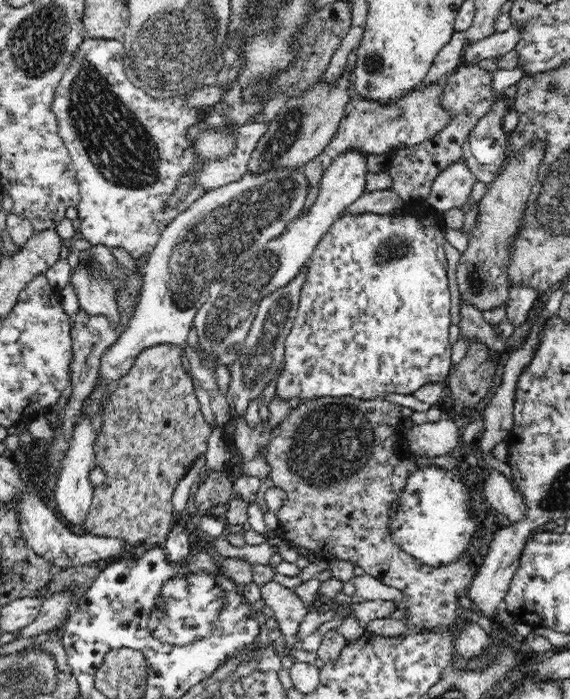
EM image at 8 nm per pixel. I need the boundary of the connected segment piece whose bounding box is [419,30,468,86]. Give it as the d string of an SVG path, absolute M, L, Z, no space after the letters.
M455 30L450 42L438 51L428 74L419 86L432 84L432 82L442 80L443 76L453 73L463 63L463 52L467 46L465 32Z

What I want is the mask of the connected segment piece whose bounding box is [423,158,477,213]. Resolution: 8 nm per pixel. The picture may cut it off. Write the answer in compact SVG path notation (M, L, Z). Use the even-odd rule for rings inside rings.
M463 158L444 169L435 179L430 194L423 199L434 210L442 213L470 204L472 190L477 182Z

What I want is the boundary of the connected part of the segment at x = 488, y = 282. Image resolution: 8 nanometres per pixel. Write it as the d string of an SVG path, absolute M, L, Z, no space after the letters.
M532 143L523 148L519 159L513 158L510 163L503 166L500 176L488 185L485 195L479 200L479 208L476 226L470 231L469 243L465 253L462 254L456 269L456 278L459 288L459 295L466 305L476 307L478 311L484 312L498 308L509 301L509 264L511 261L511 246L515 236L521 229L524 210L527 208L527 200L531 188L539 180L539 166L544 158L544 143Z

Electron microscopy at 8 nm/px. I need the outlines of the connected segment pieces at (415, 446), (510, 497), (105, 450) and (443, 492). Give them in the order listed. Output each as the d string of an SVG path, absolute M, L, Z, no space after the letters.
M449 418L413 425L404 436L406 448L418 457L449 455L462 440L456 425Z
M494 469L489 472L484 485L486 500L512 524L520 524L528 516L528 506L522 496L514 490L512 482Z
M159 344L146 350L142 350L134 360L134 364L130 367L130 371L117 381L116 387L108 397L108 406L106 412L102 416L102 422L99 427L97 440L94 444L95 457L94 463L104 469L107 478L100 486L95 487L92 504L88 510L88 518L84 522L83 530L85 534L90 534L100 537L119 538L127 543L136 545L137 543L146 543L149 546L163 545L170 528L173 527L175 522L179 519L172 504L172 496L176 488L176 484L184 478L184 475L190 466L194 464L194 460L198 459L203 453L207 452L209 438L211 436L210 426L203 418L200 404L198 403L197 396L194 389L194 378L185 374L182 369L182 352L181 347L174 344Z
M426 467L413 472L390 522L390 534L404 552L428 566L454 562L474 538L474 514L464 481L456 471Z

